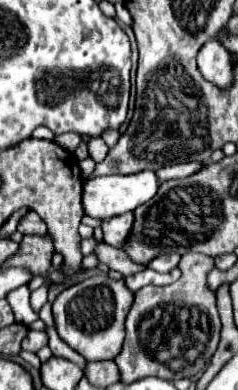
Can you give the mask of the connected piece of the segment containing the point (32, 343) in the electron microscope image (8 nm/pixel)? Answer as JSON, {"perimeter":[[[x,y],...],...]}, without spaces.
{"perimeter":[[[30,330],[26,340],[22,342],[22,348],[30,350],[30,352],[38,352],[44,346],[48,346],[48,334],[46,332],[36,332],[36,330]]]}

